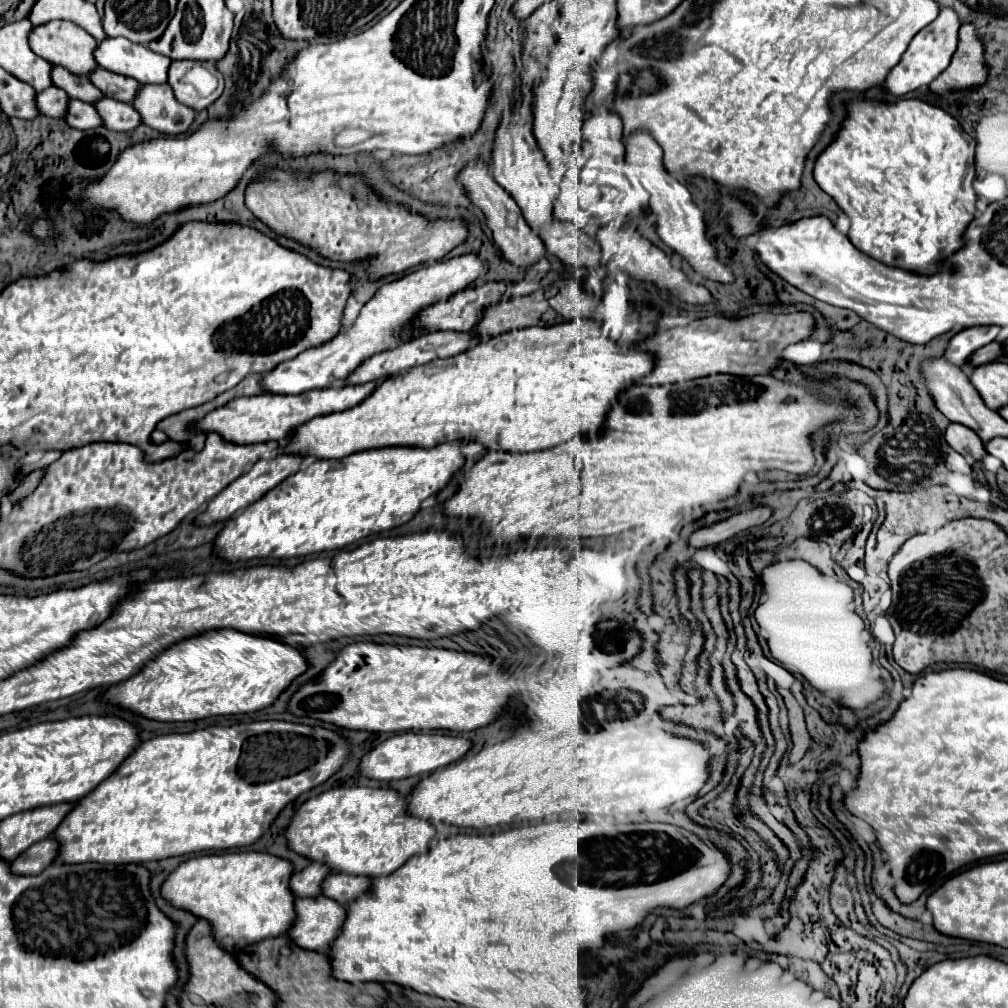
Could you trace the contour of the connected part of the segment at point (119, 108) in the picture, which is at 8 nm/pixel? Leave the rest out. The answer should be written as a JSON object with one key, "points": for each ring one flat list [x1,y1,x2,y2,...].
{"points":[[102,97,100,101,92,103,96,111,100,111,100,119,104,121,106,129,112,131,132,131,142,123,140,115,134,111,130,103,120,103,112,97]]}

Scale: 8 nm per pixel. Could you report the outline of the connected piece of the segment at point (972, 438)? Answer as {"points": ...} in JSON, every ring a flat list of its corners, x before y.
{"points":[[950,423,948,429,946,429,946,433,944,433,944,437,946,437,946,443,954,451,962,453,964,457,970,455,972,459,980,461,986,455,986,449,984,449,984,443,980,441,980,437,972,429,968,429,964,425]]}

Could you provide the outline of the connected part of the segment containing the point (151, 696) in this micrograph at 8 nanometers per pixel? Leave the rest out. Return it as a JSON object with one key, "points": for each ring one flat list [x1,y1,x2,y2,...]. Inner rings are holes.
{"points":[[236,629,206,631,168,647,136,677,112,685,102,701,152,721,198,721,216,715,254,713,270,707,276,697,306,671,306,657,280,641]]}

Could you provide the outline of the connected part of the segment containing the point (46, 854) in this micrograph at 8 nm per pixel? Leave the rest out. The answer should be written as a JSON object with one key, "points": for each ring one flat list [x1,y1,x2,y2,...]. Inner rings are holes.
{"points":[[48,837,44,841,34,843,30,849,26,849,20,857,16,857,10,863,10,869,14,875,36,875,42,873,48,865,52,865,52,859,58,853,58,843]]}

